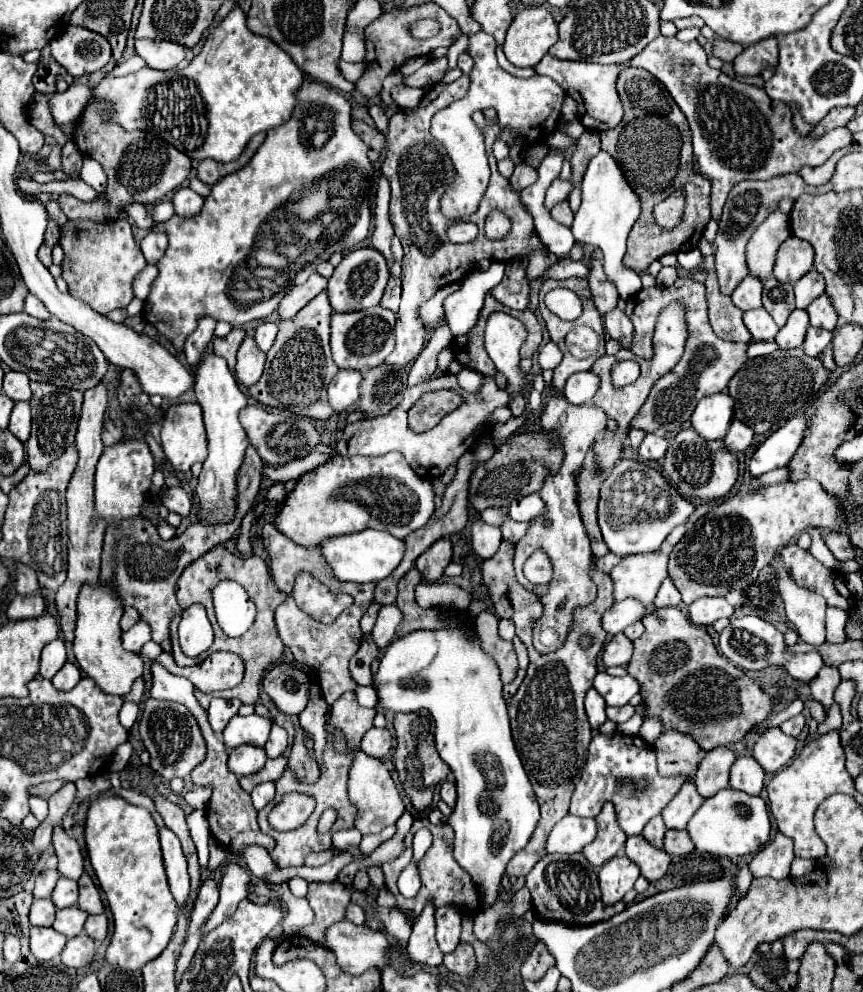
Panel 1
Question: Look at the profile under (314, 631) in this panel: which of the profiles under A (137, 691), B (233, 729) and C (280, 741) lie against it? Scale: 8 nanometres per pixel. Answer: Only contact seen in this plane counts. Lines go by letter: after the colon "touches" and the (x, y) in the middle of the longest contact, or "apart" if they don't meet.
A: apart
B: apart
C: apart

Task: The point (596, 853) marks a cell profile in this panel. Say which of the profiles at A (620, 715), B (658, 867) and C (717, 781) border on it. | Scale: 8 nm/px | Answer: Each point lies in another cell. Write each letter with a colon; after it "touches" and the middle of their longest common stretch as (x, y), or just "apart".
A: apart
B: touches (624, 844)
C: apart

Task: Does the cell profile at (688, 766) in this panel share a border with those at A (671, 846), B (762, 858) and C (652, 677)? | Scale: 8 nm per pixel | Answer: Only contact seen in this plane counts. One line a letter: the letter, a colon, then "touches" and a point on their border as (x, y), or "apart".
A: apart
B: apart
C: touches (688, 735)

